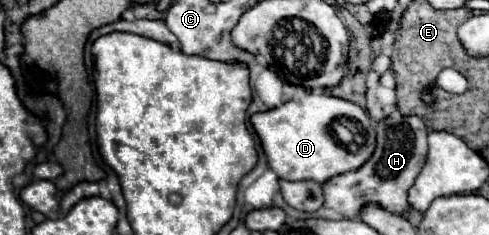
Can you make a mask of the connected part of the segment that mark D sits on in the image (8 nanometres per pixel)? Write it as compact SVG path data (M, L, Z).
M313 92L307 94L301 102L285 102L279 108L253 114L251 124L261 140L269 168L281 180L313 180L325 184L333 176L359 170L371 158L375 148L375 132L371 128L367 128L369 136L357 152L349 152L347 148L343 148L329 130L331 122L339 116L357 118L361 124L371 124L369 114L361 106L335 96Z

